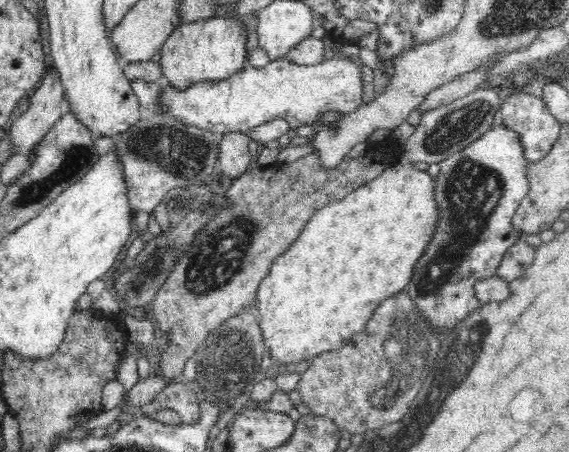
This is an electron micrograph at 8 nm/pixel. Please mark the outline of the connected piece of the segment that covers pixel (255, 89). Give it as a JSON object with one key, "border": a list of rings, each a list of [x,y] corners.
{"border":[[[285,57],[270,61],[262,68],[256,68],[247,63],[245,68],[230,75],[230,78],[216,82],[198,82],[186,90],[174,90],[171,86],[162,87],[162,105],[164,112],[182,119],[185,124],[192,124],[202,130],[220,133],[244,133],[267,124],[274,119],[286,119],[292,130],[303,125],[313,125],[319,114],[332,111],[351,111],[361,102],[364,82],[360,66],[353,63],[350,58],[336,57],[323,60],[315,65],[292,64]]]}

